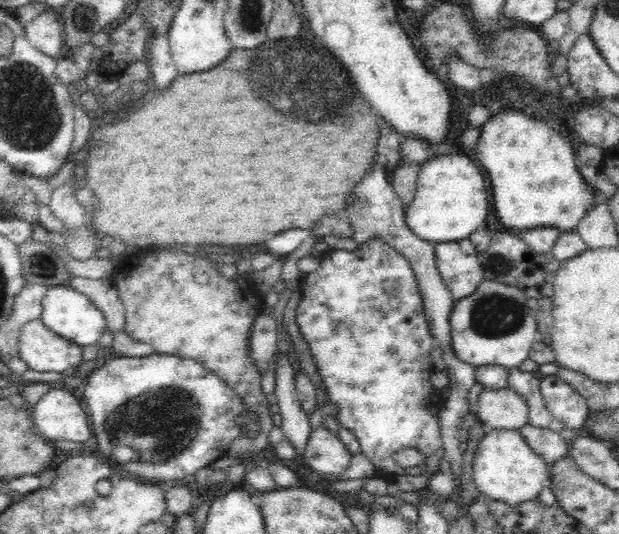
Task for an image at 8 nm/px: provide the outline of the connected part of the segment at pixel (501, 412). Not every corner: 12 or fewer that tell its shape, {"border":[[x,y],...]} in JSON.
{"border":[[509,388],[484,389],[476,419],[491,429],[528,424],[528,403]]}

